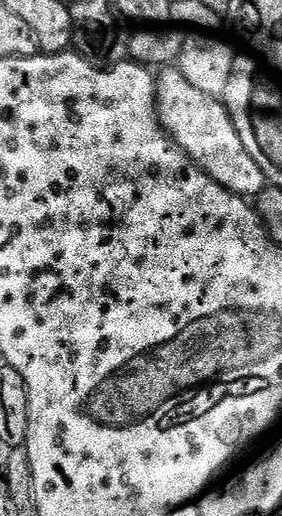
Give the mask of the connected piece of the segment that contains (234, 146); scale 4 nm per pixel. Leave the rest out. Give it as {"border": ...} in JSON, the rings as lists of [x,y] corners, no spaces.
{"border":[[[175,67],[164,68],[158,74],[155,95],[159,120],[166,132],[200,169],[205,170],[214,181],[221,183],[221,187],[248,199],[253,199],[265,188],[263,173],[245,151],[227,113],[227,107],[220,98],[197,91]]]}

